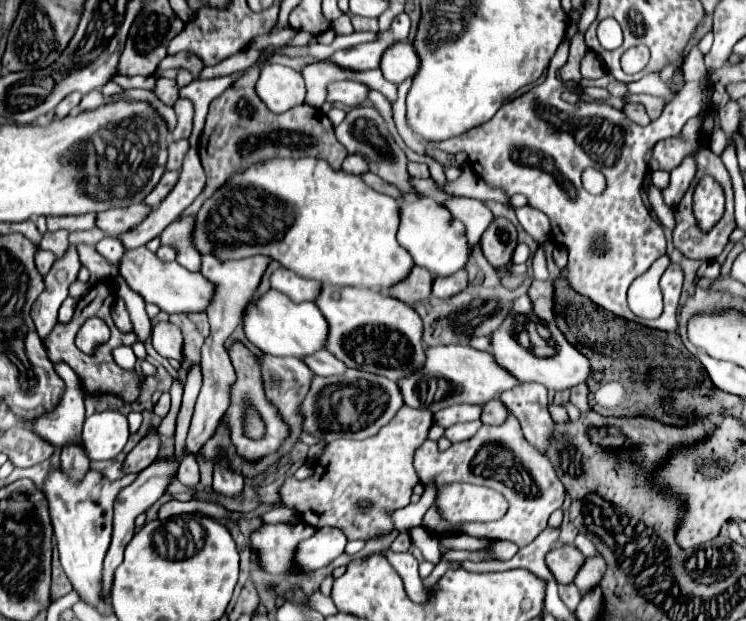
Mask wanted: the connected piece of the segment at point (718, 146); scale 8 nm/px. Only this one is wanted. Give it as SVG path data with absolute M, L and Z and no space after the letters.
M723 130L715 132L715 134L709 138L709 149L714 154L720 156L725 149L725 140L727 140L727 136L723 134Z

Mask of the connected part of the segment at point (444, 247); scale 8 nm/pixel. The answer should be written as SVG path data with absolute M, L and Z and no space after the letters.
M431 198L401 204L401 224L397 240L413 256L417 266L427 268L435 276L451 276L453 272L459 272L459 268L467 266L471 254L465 226L459 224L459 220L455 220L451 212L447 212L447 208L433 202Z

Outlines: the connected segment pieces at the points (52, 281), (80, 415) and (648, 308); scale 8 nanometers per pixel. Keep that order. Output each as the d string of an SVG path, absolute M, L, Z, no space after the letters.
M69 246L69 250L55 260L51 270L45 276L45 290L39 294L31 308L31 318L35 322L37 334L43 340L53 326L57 324L57 310L67 298L67 288L73 280L77 280L77 272L81 268L79 252L75 246Z
M55 364L55 370L65 380L67 390L55 410L35 420L31 424L31 430L35 430L47 442L57 444L57 448L65 448L67 444L83 446L81 434L85 420L85 404L83 392L79 390L79 378L69 364Z
M661 256L643 276L636 278L628 289L627 301L639 318L659 318L663 311L663 297L659 286L661 274L671 264L671 258Z

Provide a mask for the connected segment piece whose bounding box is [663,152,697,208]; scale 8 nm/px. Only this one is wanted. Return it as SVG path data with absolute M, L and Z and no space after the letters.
M691 152L683 158L683 162L671 170L671 184L667 190L663 190L663 200L667 206L675 206L679 204L679 200L683 198L683 194L687 192L691 180L695 178L697 172L697 160L695 160L697 152Z

